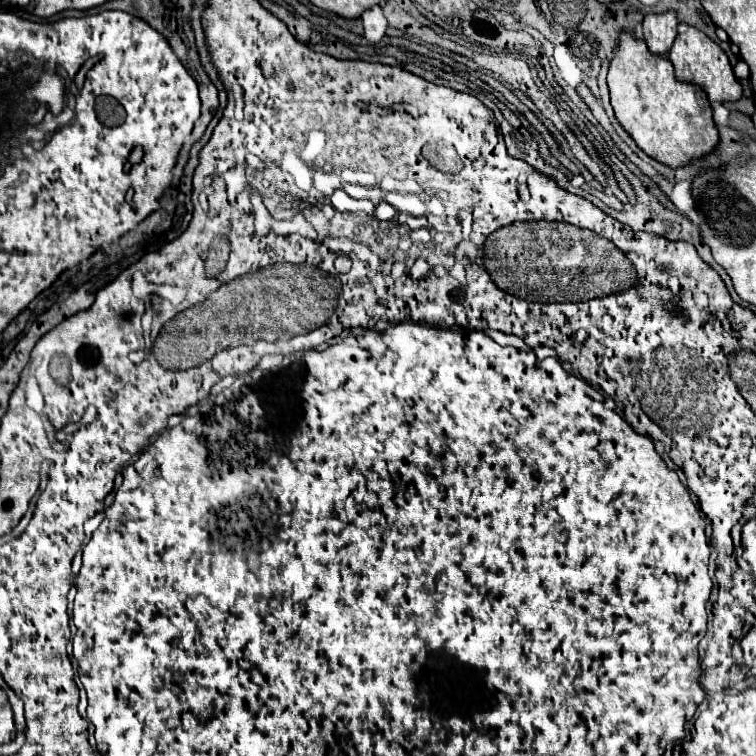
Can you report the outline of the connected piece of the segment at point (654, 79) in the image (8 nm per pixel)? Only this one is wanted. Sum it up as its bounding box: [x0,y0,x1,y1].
[608,31,718,167]

